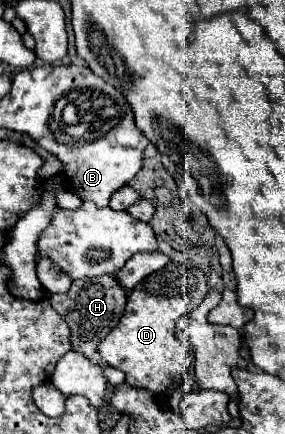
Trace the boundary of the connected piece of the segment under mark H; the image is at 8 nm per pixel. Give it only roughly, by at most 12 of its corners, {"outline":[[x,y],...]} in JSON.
{"outline":[[114,276],[72,282],[52,294],[72,348],[90,358],[124,314]]}

